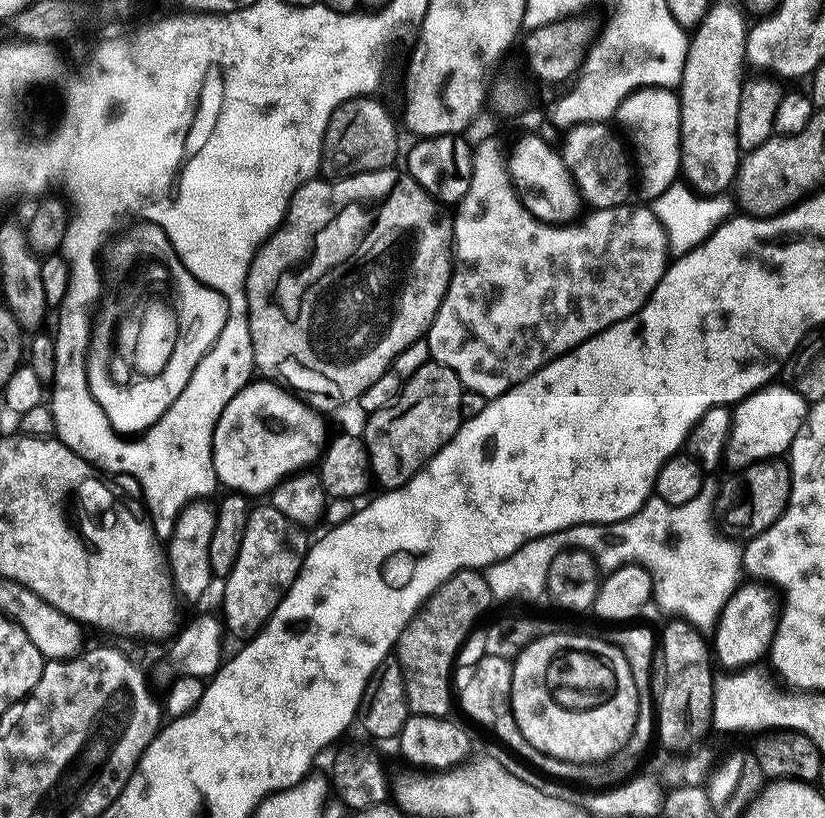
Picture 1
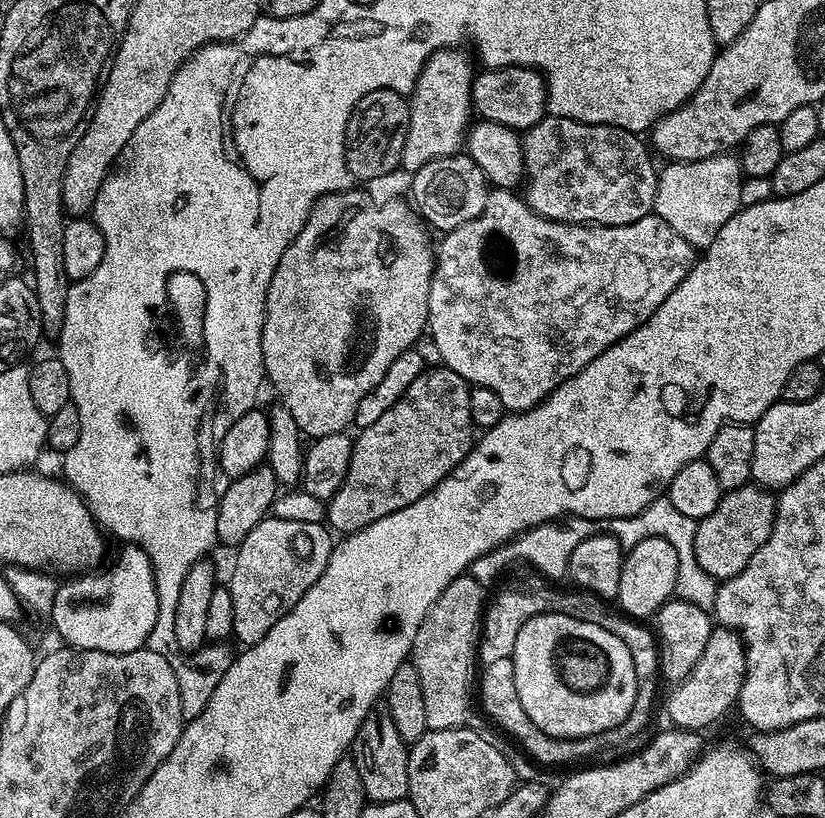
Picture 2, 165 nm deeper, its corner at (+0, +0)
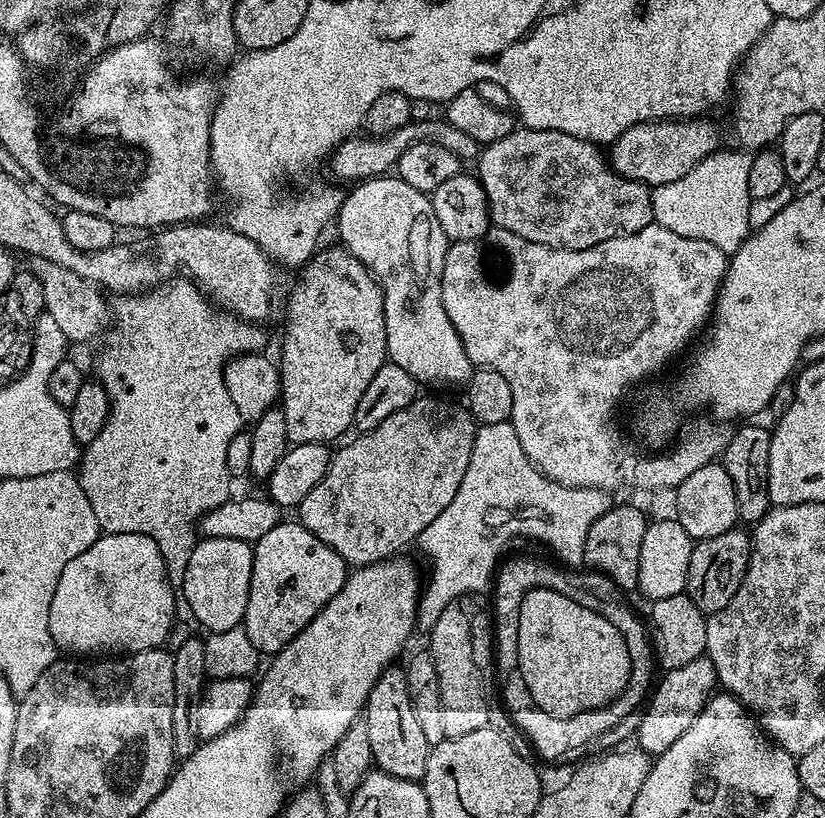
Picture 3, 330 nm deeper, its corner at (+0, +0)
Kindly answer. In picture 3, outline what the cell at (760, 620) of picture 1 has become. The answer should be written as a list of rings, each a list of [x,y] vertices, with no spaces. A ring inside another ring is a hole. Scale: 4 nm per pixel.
[[[707,655],[699,656],[694,662],[686,662],[686,666],[667,669],[663,675],[661,680],[659,677],[643,709],[644,717],[636,728],[639,751],[647,752],[653,758],[661,756],[663,752],[670,750],[670,746],[674,746],[675,740],[687,730],[690,722],[694,722],[694,718],[698,718],[700,711],[718,688],[716,671]]]

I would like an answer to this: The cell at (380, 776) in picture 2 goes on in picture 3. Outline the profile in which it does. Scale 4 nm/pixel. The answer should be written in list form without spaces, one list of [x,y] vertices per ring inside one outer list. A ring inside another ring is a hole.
[[[389,666],[374,682],[374,690],[370,690],[367,705],[362,713],[363,723],[370,730],[370,750],[372,763],[379,771],[403,780],[423,781],[426,774],[426,762],[430,745],[426,742],[426,734],[414,715],[408,689],[408,673],[403,667]]]

